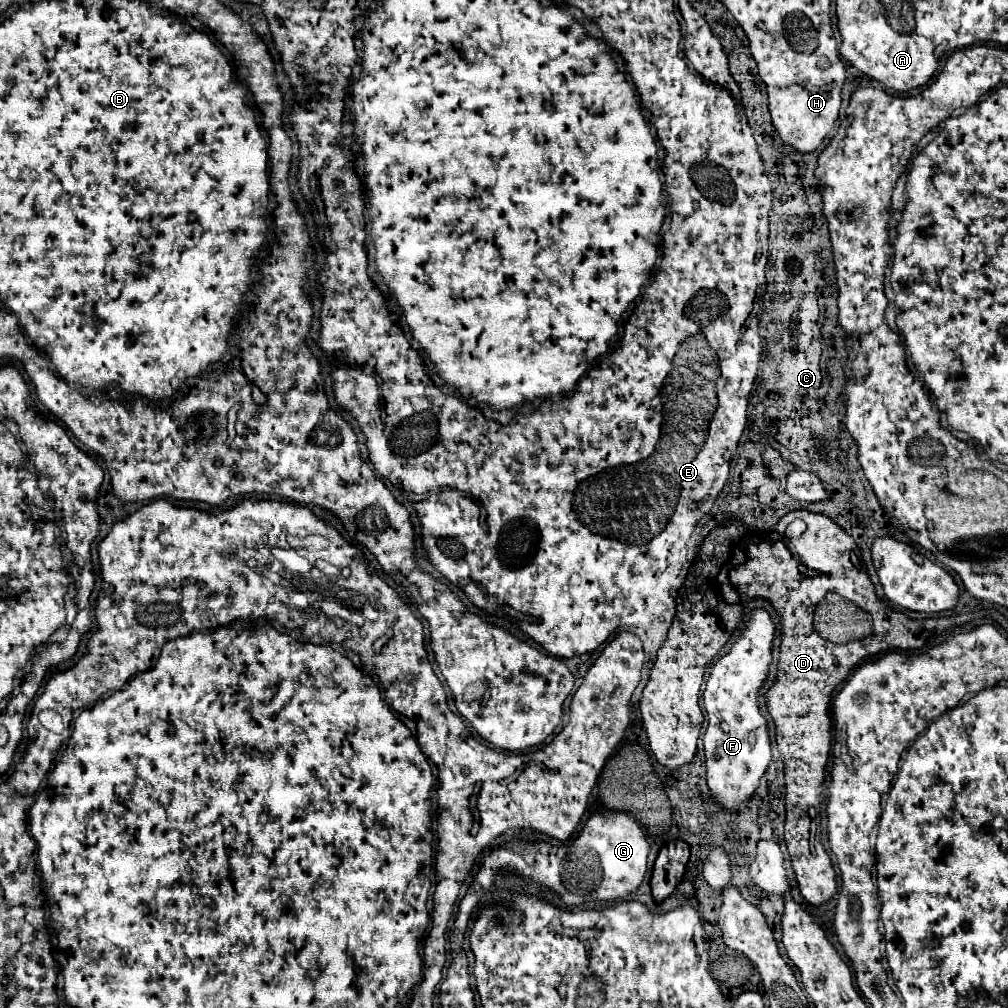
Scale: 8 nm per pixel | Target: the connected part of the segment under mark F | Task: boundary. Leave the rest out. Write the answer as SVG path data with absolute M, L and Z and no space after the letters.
M754 608L752 616L730 648L714 666L704 690L704 710L708 727L704 734L706 752L706 778L718 804L728 810L736 810L742 802L754 796L758 780L764 776L770 760L770 734L768 722L758 706L758 690L768 678L772 662L774 622L764 608Z

